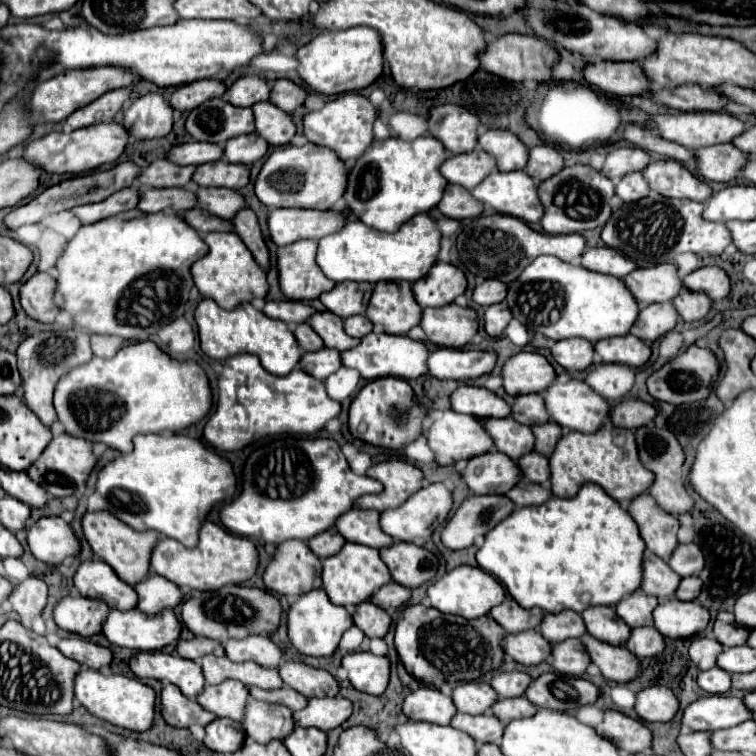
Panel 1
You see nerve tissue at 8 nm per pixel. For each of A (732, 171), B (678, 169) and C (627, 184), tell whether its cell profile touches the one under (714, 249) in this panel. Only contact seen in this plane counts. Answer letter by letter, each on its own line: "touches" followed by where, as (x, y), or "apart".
A: apart
B: touches (676, 198)
C: touches (637, 200)

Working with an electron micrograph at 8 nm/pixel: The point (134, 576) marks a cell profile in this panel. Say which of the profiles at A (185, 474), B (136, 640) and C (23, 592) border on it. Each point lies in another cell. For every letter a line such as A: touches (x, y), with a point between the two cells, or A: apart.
A: touches (130, 525)
B: apart
C: apart

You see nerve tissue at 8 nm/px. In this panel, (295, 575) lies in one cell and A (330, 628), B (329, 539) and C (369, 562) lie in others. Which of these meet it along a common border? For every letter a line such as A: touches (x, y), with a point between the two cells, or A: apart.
A: touches (306, 593)
B: touches (313, 551)
C: touches (321, 573)

